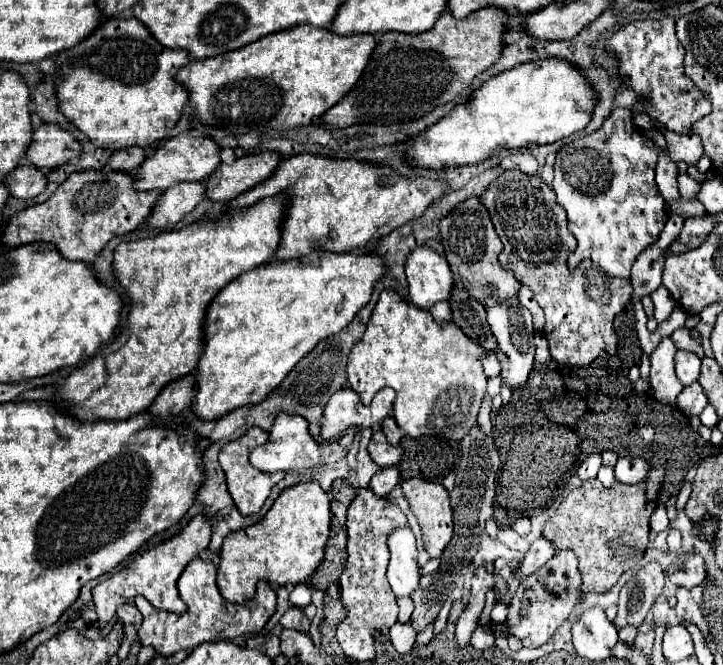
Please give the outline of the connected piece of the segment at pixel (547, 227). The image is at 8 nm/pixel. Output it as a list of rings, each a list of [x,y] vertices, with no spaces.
[[[505,170],[487,190],[483,198],[485,208],[491,214],[491,222],[503,242],[503,252],[499,254],[499,264],[503,268],[509,268],[515,272],[515,278],[529,286],[535,294],[535,300],[545,312],[545,328],[543,334],[549,342],[551,356],[559,364],[569,366],[587,366],[601,354],[607,352],[614,355],[617,349],[618,339],[615,338],[613,318],[620,313],[631,301],[631,284],[629,280],[613,278],[605,274],[599,266],[593,262],[581,262],[577,270],[567,268],[567,256],[575,248],[575,238],[567,228],[567,214],[561,206],[555,202],[555,194],[551,186],[547,186],[539,176],[527,176],[519,170]]]

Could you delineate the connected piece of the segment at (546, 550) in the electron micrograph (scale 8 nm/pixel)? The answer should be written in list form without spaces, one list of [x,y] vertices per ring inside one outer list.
[[[545,536],[537,538],[537,540],[531,544],[531,548],[527,550],[527,554],[525,554],[525,558],[521,560],[519,568],[513,568],[513,576],[515,576],[517,580],[527,578],[527,574],[533,574],[535,570],[539,570],[539,568],[541,568],[547,560],[551,560],[555,554],[557,554],[557,550],[553,550],[553,544],[551,544]]]

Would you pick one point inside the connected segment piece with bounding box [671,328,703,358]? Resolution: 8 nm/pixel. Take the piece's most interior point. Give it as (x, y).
(681, 338)

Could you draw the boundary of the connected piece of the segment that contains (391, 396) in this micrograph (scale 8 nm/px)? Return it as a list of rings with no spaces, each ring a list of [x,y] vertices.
[[[345,386],[335,392],[333,398],[325,404],[321,436],[323,440],[337,440],[347,428],[373,428],[381,426],[381,422],[391,416],[395,402],[395,390],[385,388],[379,390],[369,406],[357,398],[353,388]]]

